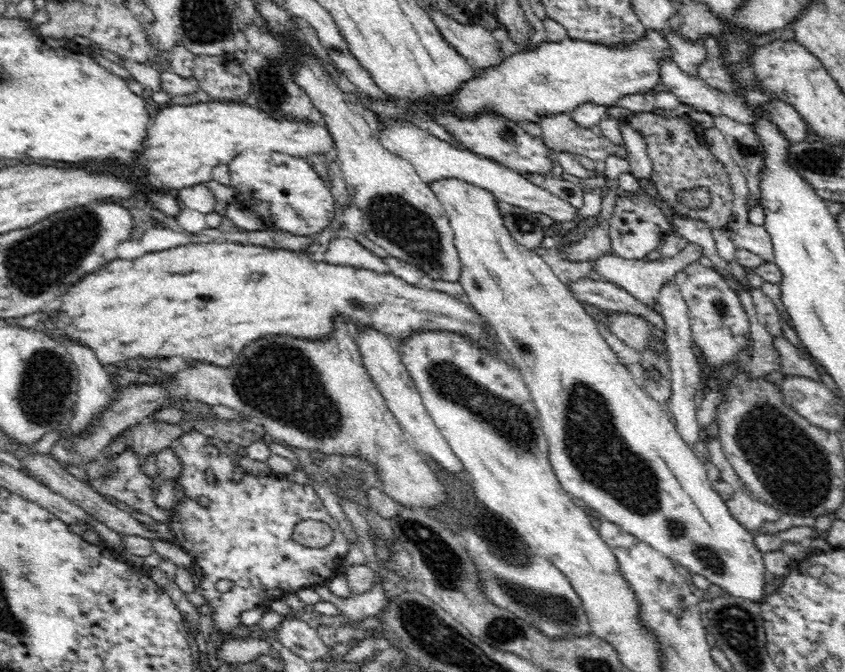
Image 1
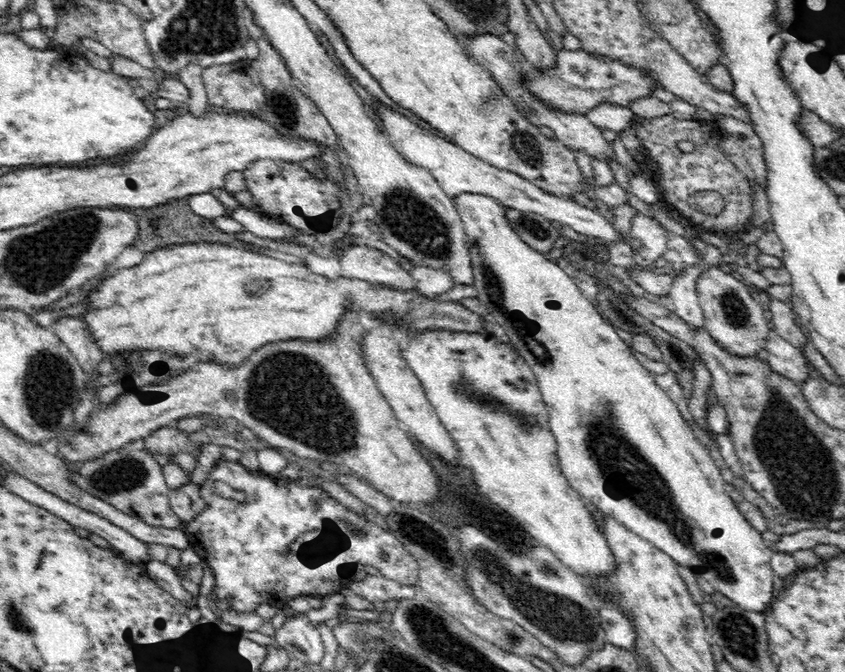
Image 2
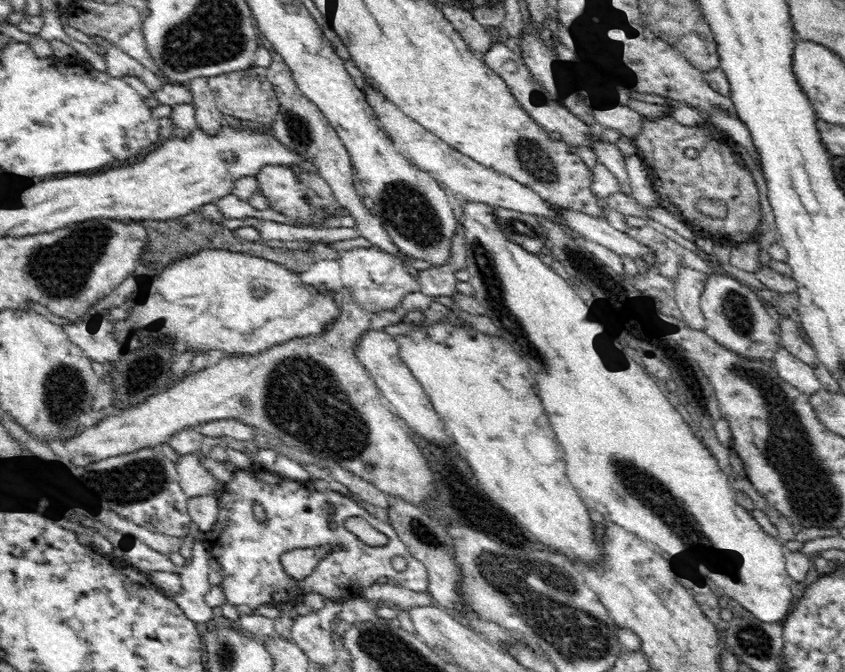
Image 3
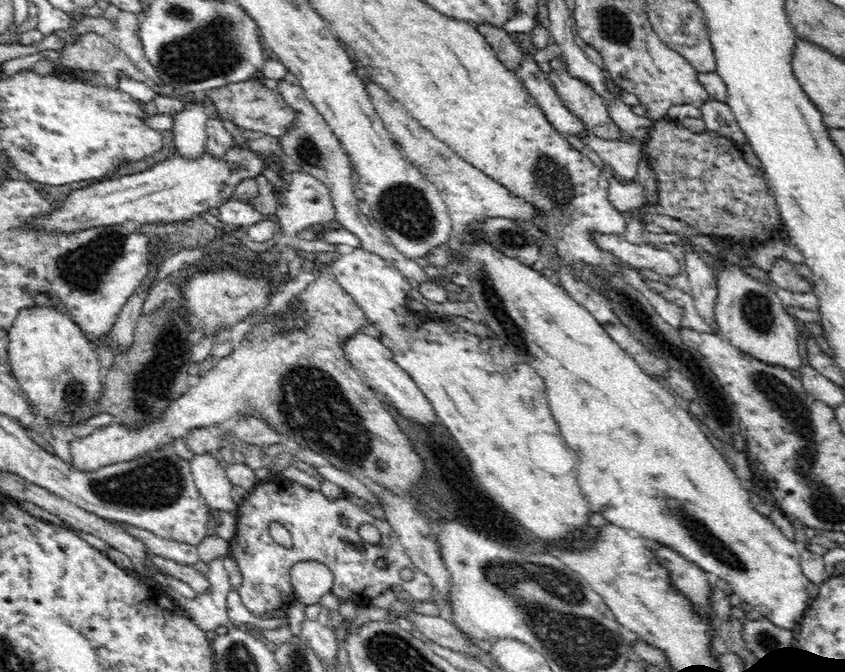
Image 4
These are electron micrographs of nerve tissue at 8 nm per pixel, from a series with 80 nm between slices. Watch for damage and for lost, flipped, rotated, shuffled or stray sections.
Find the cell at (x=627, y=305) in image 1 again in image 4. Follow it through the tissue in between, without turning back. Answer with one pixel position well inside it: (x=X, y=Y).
(x=821, y=479)

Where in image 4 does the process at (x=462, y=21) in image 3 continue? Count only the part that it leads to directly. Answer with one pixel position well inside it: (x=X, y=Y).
(x=509, y=52)

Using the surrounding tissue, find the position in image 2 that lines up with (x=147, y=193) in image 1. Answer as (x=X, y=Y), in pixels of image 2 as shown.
(x=144, y=190)

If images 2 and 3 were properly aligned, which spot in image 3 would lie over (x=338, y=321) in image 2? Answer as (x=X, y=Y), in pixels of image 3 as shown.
(x=333, y=317)

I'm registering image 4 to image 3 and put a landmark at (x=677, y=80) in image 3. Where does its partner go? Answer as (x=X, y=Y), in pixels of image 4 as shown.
(x=674, y=81)

